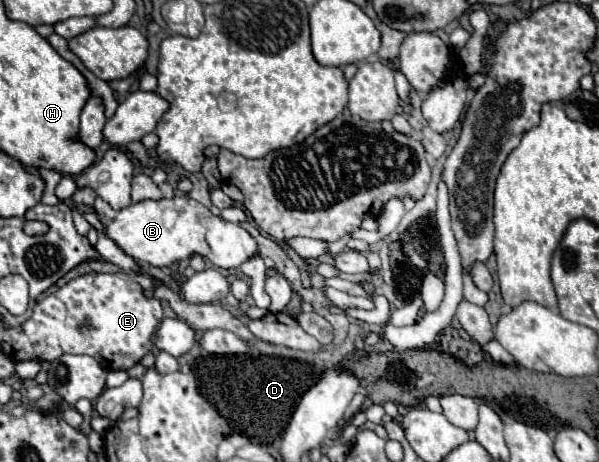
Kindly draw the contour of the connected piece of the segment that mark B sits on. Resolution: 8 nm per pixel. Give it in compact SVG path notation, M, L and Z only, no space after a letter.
M176 196L170 200L144 200L130 204L124 210L112 210L108 202L96 198L93 209L104 224L108 238L112 238L128 256L158 268L190 258L192 254L200 254L214 266L230 270L238 268L258 252L256 240L242 226L214 216L206 206L188 196Z

